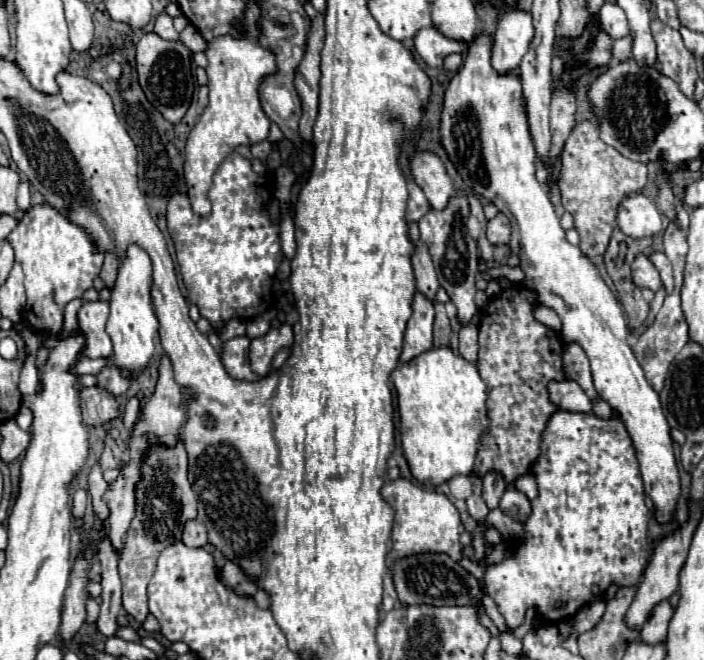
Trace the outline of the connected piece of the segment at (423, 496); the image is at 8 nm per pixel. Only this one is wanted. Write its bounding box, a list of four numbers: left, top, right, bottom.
[382,477,462,561]

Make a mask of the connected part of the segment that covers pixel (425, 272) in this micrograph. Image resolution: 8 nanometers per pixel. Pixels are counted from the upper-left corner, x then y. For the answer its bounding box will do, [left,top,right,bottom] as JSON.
[412,245,440,301]

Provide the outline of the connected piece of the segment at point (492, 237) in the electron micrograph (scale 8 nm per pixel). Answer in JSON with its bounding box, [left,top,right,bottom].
[488,213,510,245]

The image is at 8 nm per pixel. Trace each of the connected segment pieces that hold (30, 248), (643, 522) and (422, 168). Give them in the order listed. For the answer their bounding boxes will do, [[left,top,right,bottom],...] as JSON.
[[8,203,104,333],[484,411,648,629],[410,151,458,211]]

